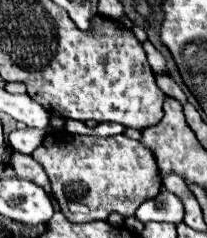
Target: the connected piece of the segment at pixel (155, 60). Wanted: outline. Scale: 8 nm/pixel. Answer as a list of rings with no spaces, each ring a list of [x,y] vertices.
[[[146,40],[144,42],[144,50],[146,50],[146,56],[148,56],[148,62],[150,62],[150,66],[152,66],[152,70],[154,70],[154,74],[158,76],[158,74],[168,74],[168,68],[166,68],[166,60],[164,60],[164,56]]]

